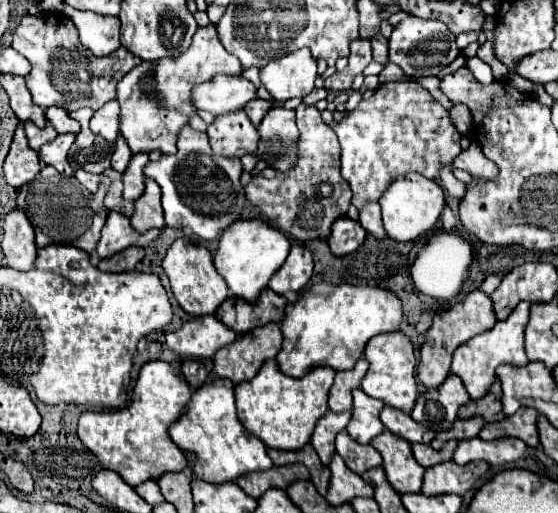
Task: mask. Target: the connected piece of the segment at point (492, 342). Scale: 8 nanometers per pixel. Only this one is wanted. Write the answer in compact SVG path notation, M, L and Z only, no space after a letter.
M521 301L507 319L497 321L493 329L489 329L481 335L475 335L473 339L465 341L459 349L455 349L451 373L461 377L461 381L465 385L465 389L469 391L471 399L479 399L489 391L491 383L495 381L495 369L499 365L503 365L503 363L527 365L529 363L529 359L525 355L525 349L523 349L523 331L525 331L525 325L529 321L529 307L531 307L531 303Z

